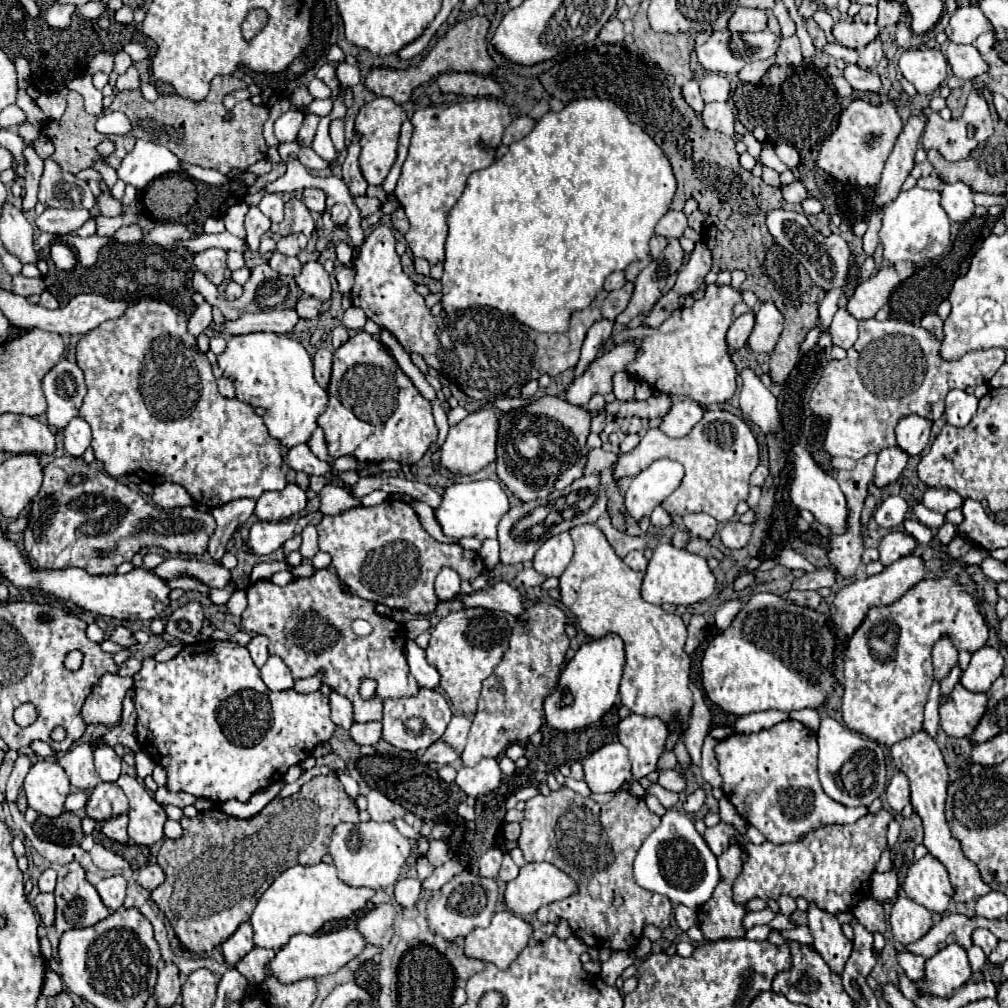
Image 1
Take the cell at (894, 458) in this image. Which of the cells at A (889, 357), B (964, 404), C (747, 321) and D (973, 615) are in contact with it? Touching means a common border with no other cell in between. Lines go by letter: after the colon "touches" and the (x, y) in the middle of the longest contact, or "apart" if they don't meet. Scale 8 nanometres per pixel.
A: touches (886, 447)
B: apart
C: apart
D: apart

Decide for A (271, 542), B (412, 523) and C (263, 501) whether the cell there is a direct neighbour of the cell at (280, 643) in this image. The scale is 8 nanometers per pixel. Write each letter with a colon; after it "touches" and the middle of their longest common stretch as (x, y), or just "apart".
A: apart
B: touches (349, 589)
C: apart

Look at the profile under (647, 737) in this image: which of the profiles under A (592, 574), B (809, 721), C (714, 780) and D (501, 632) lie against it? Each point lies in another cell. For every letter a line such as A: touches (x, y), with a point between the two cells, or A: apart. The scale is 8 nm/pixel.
A: touches (661, 720)
B: apart
C: apart
D: apart

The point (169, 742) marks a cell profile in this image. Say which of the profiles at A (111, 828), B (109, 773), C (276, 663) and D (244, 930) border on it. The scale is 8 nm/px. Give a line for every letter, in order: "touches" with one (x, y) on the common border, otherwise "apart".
A: apart
B: apart
C: touches (268, 687)
D: apart

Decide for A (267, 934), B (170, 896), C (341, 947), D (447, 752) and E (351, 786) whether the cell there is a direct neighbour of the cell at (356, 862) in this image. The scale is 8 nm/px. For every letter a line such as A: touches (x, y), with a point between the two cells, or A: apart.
A: touches (347, 883)
B: touches (334, 830)
C: apart
D: apart
E: apart

